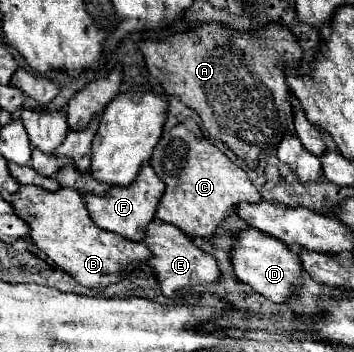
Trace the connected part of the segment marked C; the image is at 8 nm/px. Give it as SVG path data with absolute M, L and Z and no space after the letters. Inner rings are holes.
M185 119L183 123L171 127L169 133L163 133L149 163L159 179L163 179L167 185L155 215L161 221L179 227L183 233L195 233L197 237L215 235L219 221L235 211L239 201L261 201L261 195L247 173L223 151L219 151L207 137L203 137L199 125L193 119Z

